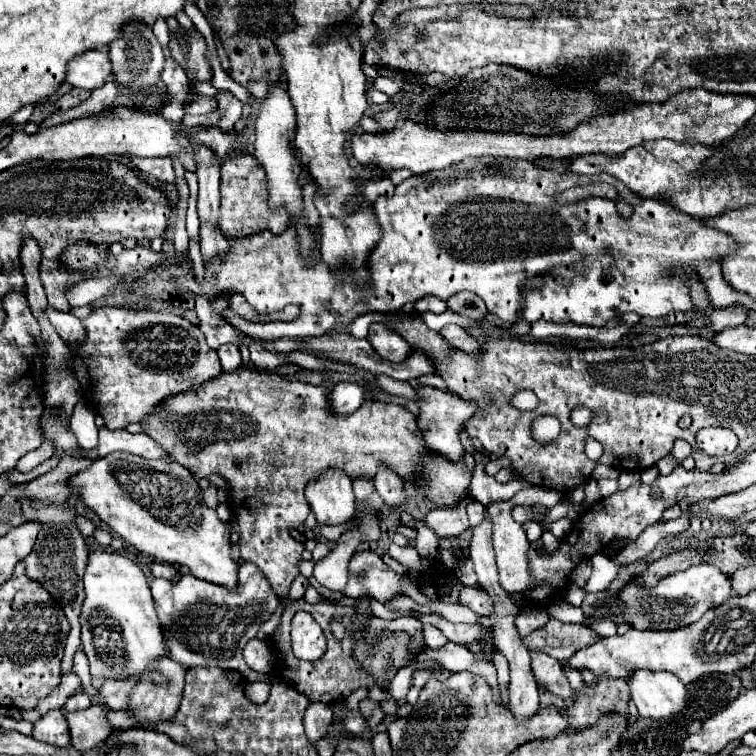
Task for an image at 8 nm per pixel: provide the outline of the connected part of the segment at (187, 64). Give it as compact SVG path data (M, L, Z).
M184 29L184 37L190 43L190 51L184 57L182 47L178 43L178 39L172 35L170 37L170 51L172 57L178 61L178 65L186 71L188 79L196 79L196 81L210 81L212 79L212 67L206 61L206 41L204 37L196 31L196 29Z

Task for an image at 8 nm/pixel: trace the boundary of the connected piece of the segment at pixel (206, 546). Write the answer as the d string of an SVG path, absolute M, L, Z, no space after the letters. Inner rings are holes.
M110 453L104 459L96 459L90 469L74 473L68 479L68 487L88 509L92 509L102 519L102 523L106 523L118 537L128 541L140 553L158 557L172 565L186 565L198 579L228 587L232 591L236 589L238 565L230 559L230 529L216 517L214 509L206 507L198 481L180 463L144 459L132 453Z

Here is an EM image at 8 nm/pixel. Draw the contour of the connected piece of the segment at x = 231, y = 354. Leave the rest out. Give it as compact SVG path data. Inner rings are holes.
M222 345L216 353L218 353L218 357L220 357L220 363L222 363L222 369L224 369L224 371L234 371L236 367L242 365L240 351L238 351L238 347L234 347L234 345Z

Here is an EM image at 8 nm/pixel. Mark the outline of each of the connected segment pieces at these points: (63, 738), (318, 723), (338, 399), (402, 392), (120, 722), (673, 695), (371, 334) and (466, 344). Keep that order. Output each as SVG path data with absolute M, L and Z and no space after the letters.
M48 711L38 723L34 723L32 737L42 743L52 743L54 747L72 747L68 723L62 711Z
M310 701L310 705L306 707L306 713L304 713L304 729L312 743L316 743L318 739L324 737L324 731L328 729L332 717L334 717L332 709L326 703Z
M348 381L338 383L330 393L330 401L338 415L348 415L364 403L364 387Z
M378 375L376 383L386 393L392 393L392 395L398 395L398 397L404 397L404 399L412 399L412 401L416 399L414 387L408 381L394 381L394 379L388 379L386 375Z
M128 709L112 711L112 713L110 713L110 725L112 725L112 729L114 729L114 727L130 729L134 723L136 723L136 719L132 719L132 715L128 715Z
M632 671L626 683L630 685L630 695L638 707L640 717L668 719L686 709L686 687L680 679L676 679L676 675L668 671Z
M380 323L370 325L366 339L382 359L400 363L410 355L410 345L396 331L390 331L388 327L384 329L384 325Z
M446 325L440 329L440 335L452 345L452 347L458 347L466 353L474 353L480 349L480 343L468 335L468 331L464 327L458 327L458 325Z

